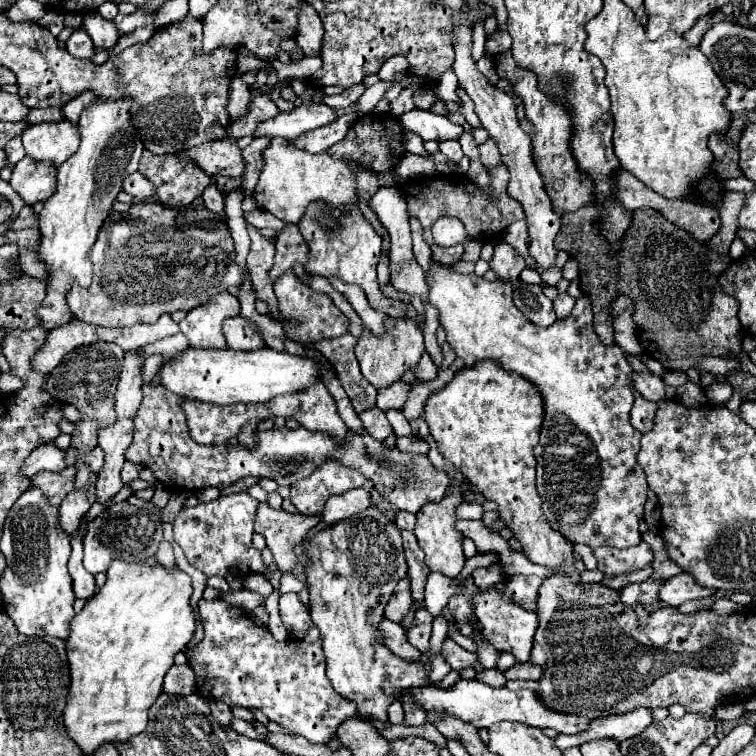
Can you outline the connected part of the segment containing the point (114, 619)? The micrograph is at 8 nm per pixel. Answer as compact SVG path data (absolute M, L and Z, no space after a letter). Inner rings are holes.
M114 560L106 572L106 584L92 596L70 624L66 654L70 664L70 688L64 708L68 736L84 754L94 752L104 742L124 742L144 732L148 708L162 692L164 674L174 664L174 656L194 636L194 612L190 606L192 580L178 566L166 568L160 562L120 562Z

